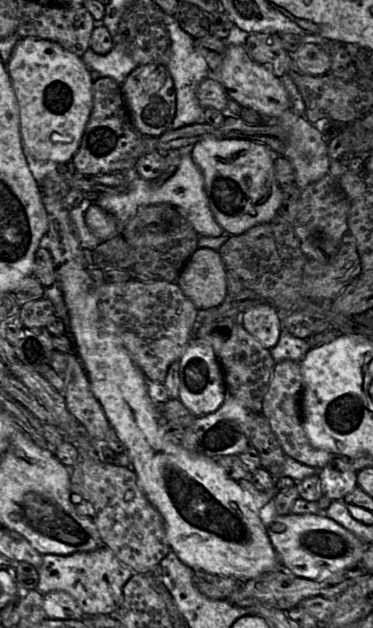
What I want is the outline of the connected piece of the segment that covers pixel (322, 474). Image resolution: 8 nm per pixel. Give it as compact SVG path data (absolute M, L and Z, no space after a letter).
M335 458L318 472L322 494L332 501L341 501L357 485L357 472L342 458Z

